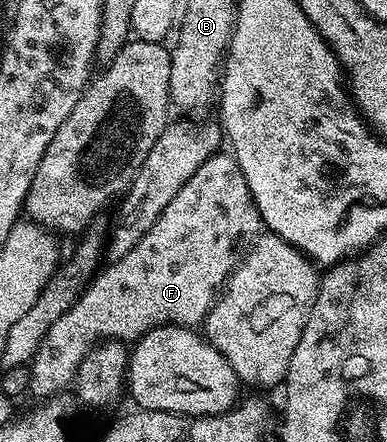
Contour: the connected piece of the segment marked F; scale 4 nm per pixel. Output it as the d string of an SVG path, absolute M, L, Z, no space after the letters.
M218 152L210 156L175 192L175 200L163 208L159 220L151 224L147 236L127 252L127 256L110 261L82 289L80 296L51 324L47 336L39 344L37 355L31 363L31 384L29 394L32 397L49 400L60 395L74 385L77 369L89 355L94 346L106 340L136 340L156 326L187 326L197 328L202 325L207 312L217 301L225 281L233 274L237 263L262 233L261 213L257 210L255 200L247 188L247 180L243 180L243 172L233 159L232 153Z

